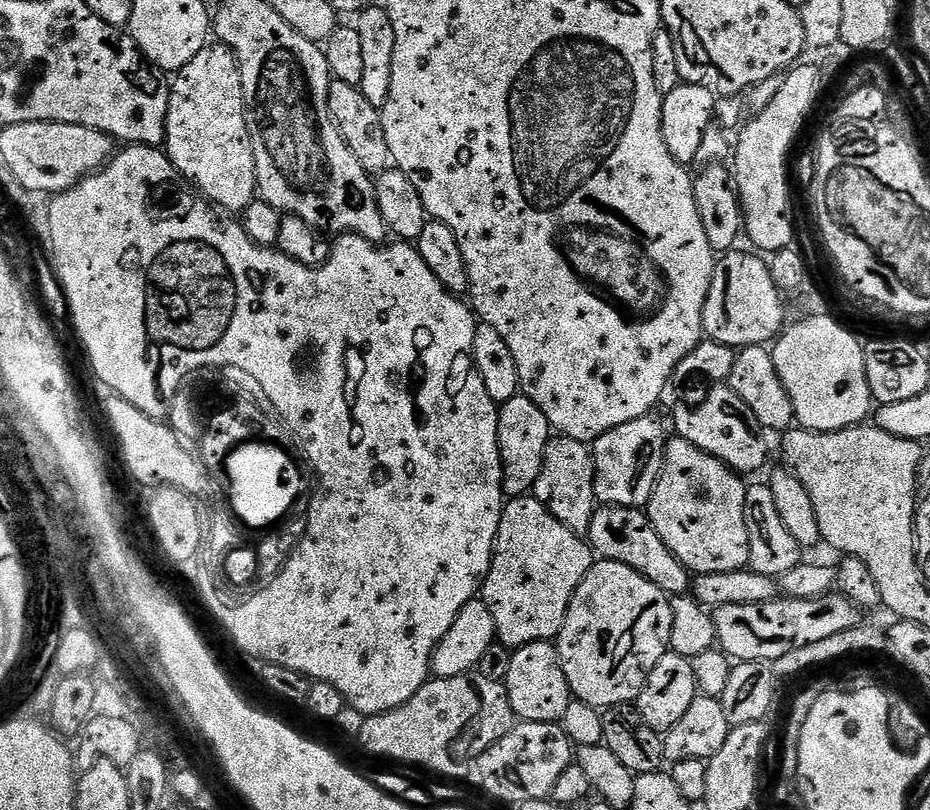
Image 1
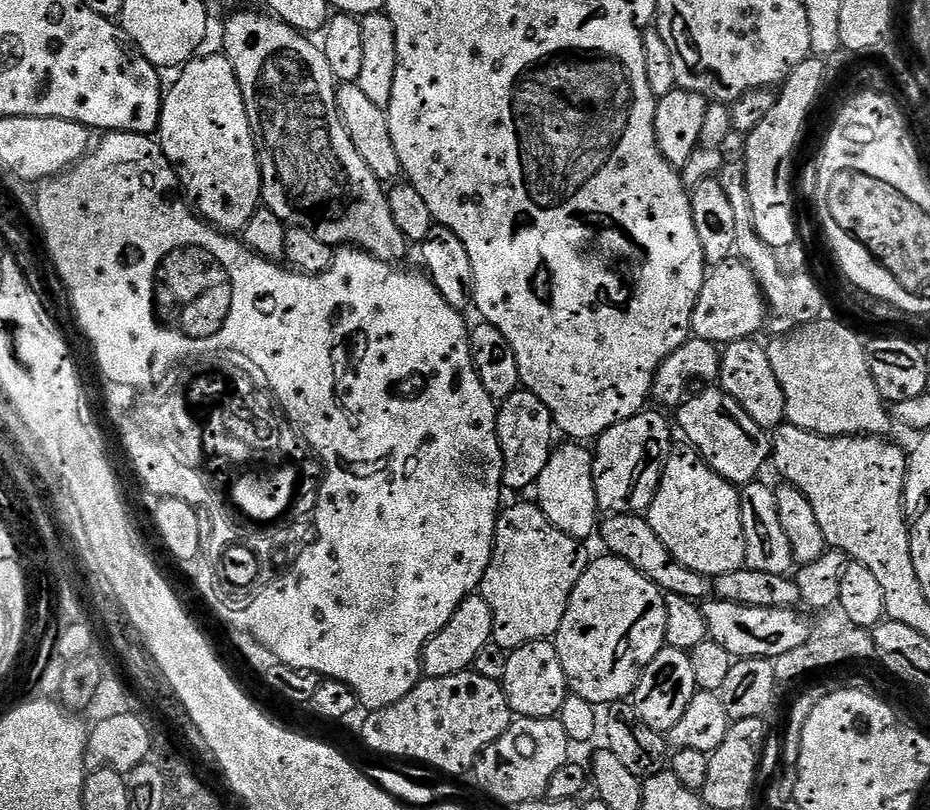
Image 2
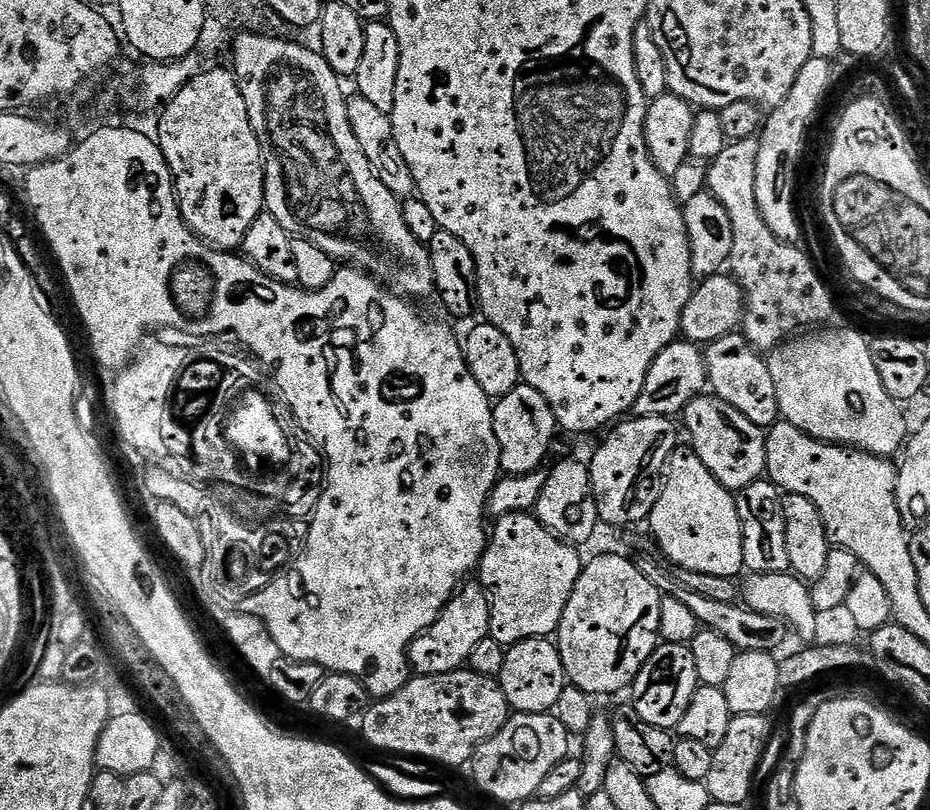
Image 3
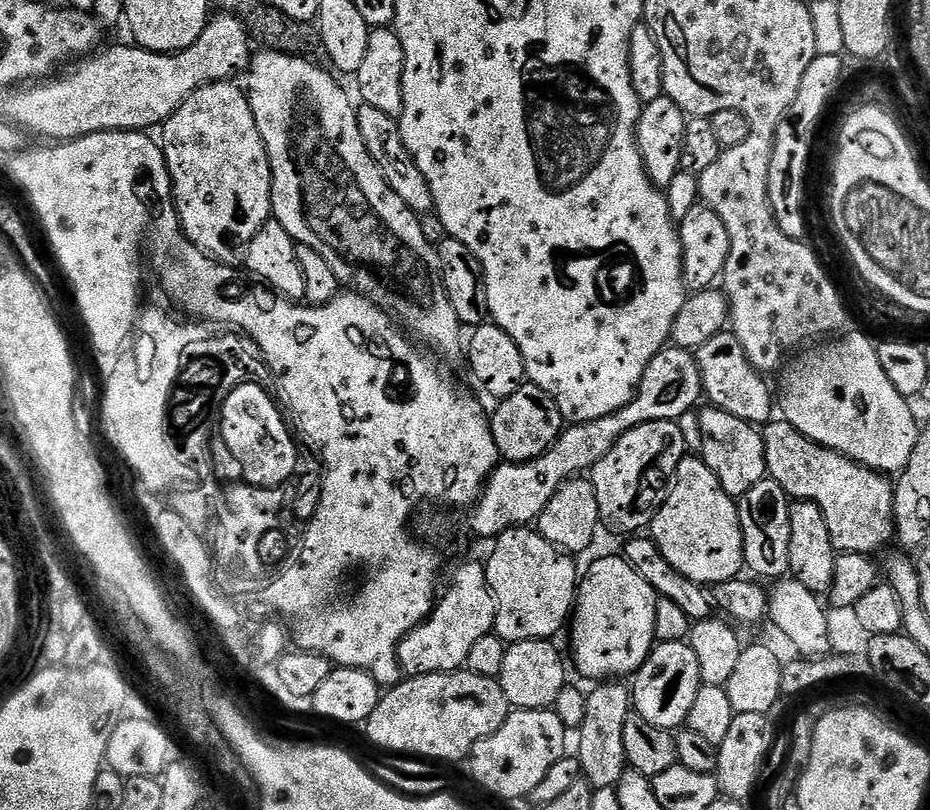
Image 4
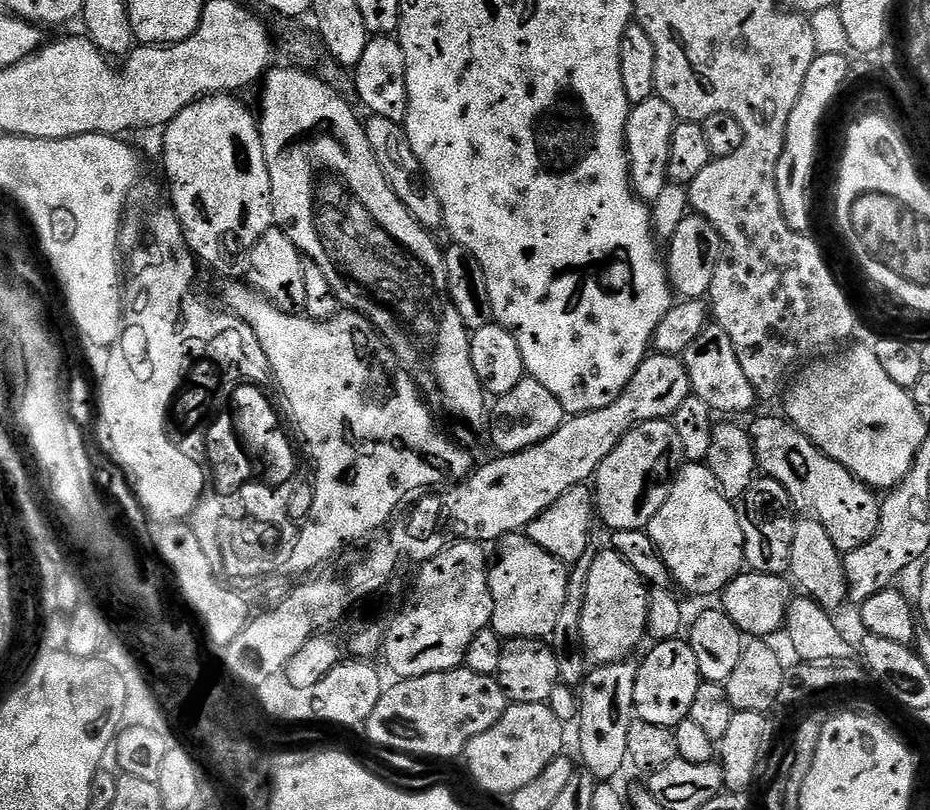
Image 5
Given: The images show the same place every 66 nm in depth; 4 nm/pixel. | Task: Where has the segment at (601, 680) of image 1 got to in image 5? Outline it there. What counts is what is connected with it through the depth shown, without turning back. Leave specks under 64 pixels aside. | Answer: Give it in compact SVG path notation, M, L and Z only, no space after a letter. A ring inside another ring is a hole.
M600 550L591 557L592 565L586 569L585 575L585 594L584 605L582 606L581 616L581 645L584 649L584 655L591 661L593 665L602 665L608 663L618 663L620 661L629 659L633 654L632 651L639 646L640 643L645 643L646 633L648 631L648 594L650 591L649 585L645 584L644 580L638 574L638 570L634 570L634 566L630 566L630 562L626 562L613 550Z

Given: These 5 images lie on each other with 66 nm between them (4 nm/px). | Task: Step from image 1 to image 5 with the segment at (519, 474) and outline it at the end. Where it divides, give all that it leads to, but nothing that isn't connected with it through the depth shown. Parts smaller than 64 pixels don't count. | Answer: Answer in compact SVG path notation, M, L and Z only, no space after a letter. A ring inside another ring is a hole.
M525 378L510 390L510 394L499 397L491 405L490 415L486 421L486 432L492 435L492 444L500 454L521 452L554 434L558 426L562 426L566 419L564 407L542 386L542 382Z

